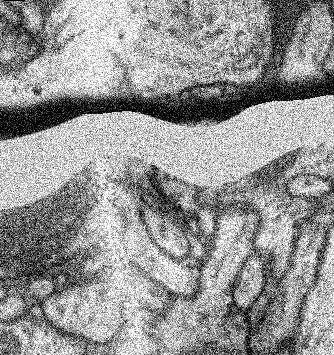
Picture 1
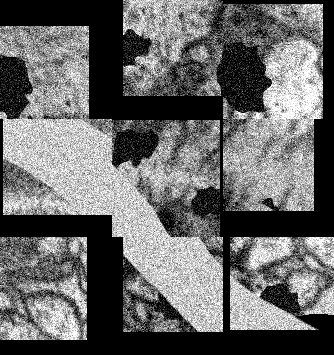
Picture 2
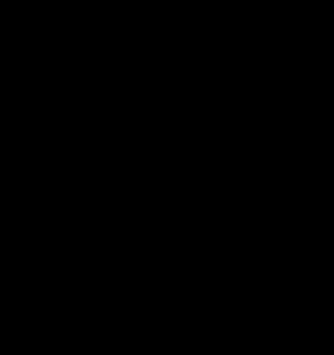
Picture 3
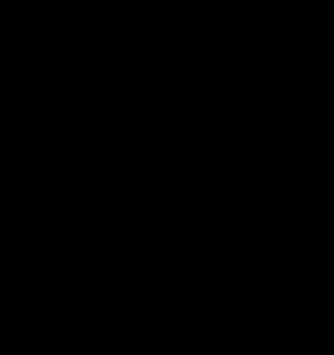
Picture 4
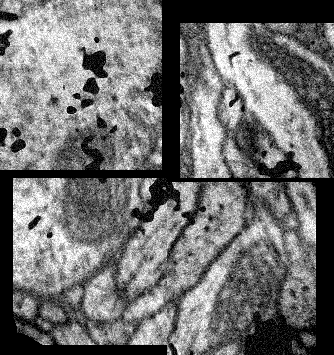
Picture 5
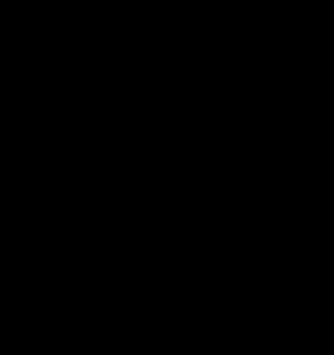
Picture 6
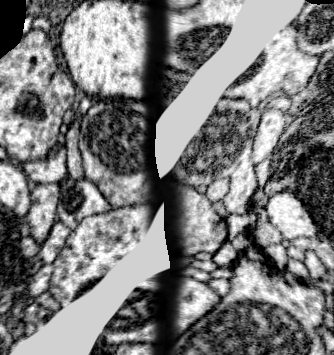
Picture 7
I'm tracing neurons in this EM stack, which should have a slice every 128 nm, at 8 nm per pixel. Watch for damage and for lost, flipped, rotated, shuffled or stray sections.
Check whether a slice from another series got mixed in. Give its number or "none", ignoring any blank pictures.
7

